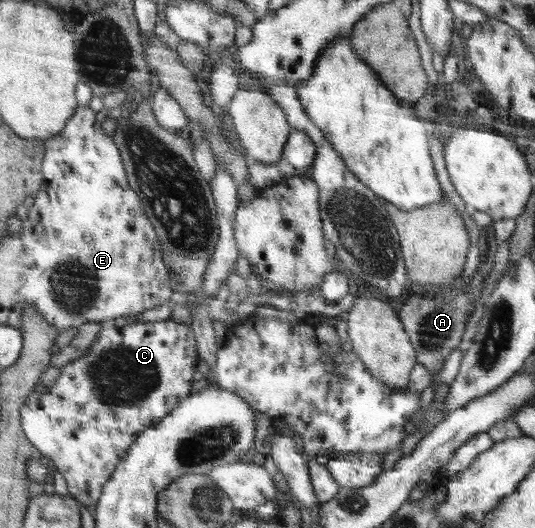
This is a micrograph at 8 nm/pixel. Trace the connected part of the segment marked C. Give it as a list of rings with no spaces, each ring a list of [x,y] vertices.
[[[167,319],[135,322],[122,327],[106,324],[83,355],[60,368],[59,378],[45,393],[31,393],[20,408],[25,436],[49,458],[65,479],[68,491],[83,505],[92,508],[99,501],[108,479],[115,473],[139,436],[157,426],[172,410],[189,398],[197,365],[194,331],[188,324]]]

